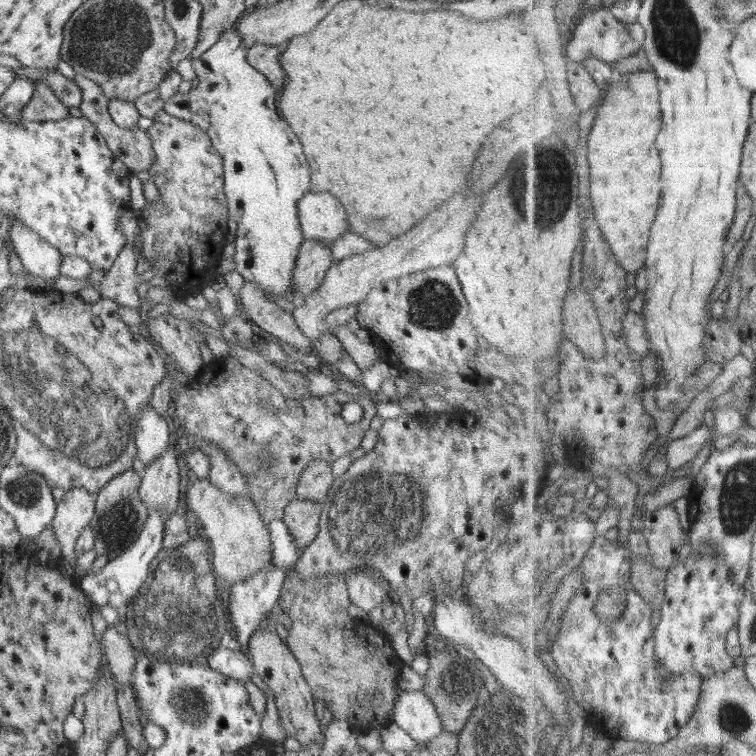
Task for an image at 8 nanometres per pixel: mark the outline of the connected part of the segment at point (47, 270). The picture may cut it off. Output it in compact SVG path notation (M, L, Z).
M14 218L9 224L9 238L22 266L46 281L56 282L60 276L62 254L53 250L32 228Z

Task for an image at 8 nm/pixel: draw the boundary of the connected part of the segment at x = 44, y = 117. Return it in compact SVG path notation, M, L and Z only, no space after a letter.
M34 79L34 93L32 99L23 108L23 118L26 121L57 121L70 115L68 106L64 106L50 85L46 85L42 79Z

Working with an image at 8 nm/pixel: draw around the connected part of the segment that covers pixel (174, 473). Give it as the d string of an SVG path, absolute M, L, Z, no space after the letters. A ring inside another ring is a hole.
M170 447L146 466L139 492L148 510L175 512L180 500L180 468Z

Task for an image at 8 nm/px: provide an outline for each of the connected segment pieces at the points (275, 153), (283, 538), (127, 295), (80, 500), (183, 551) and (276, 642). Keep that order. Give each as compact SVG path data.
M238 23L233 24L233 26L226 27L222 33L220 33L220 39L208 48L204 54L201 54L194 63L194 70L197 74L198 85L194 89L190 89L188 95L177 95L168 100L165 104L164 109L166 112L178 117L179 119L188 120L196 126L200 127L200 130L204 131L204 134L208 135L211 140L212 146L218 151L218 154L222 157L223 161L223 190L225 198L227 199L227 208L229 211L229 218L236 222L236 253L233 256L237 270L246 281L253 283L258 283L262 290L266 290L268 294L272 296L285 298L289 294L297 295L296 292L292 290L292 272L296 268L296 256L300 251L302 242L305 240L301 230L301 225L298 220L298 208L297 202L300 201L308 192L311 191L310 182L310 168L308 168L308 162L304 158L304 152L302 152L302 144L298 142L296 134L292 132L292 128L280 118L278 115L278 110L276 109L276 91L277 88L268 81L264 74L258 72L248 61L246 60L247 48L244 43L242 43L242 35L240 35L240 30L236 28Z
M282 519L269 521L267 526L272 538L272 562L277 567L286 569L286 572L292 570L303 550L298 550L294 536L290 534Z
M129 242L99 283L97 291L101 297L118 305L138 309L137 287L141 280L136 273L136 256L137 253Z
M85 488L67 490L56 505L52 519L52 532L61 546L62 557L74 568L77 554L74 550L76 539L96 516L95 495Z
M199 536L176 548L162 549L154 557L148 579L144 580L143 586L124 609L126 635L135 652L142 651L156 661L190 662L196 665L220 646L221 637L230 632L230 620L226 610L227 598L219 586L221 581L208 562L210 552L210 541Z
M257 628L248 643L249 655L253 662L254 674L257 675L265 686L270 689L277 701L276 709L280 718L280 725L286 735L298 740L301 748L310 744L324 744L320 722L316 717L313 693L303 678L301 667L291 654L288 646L282 642L274 628Z

